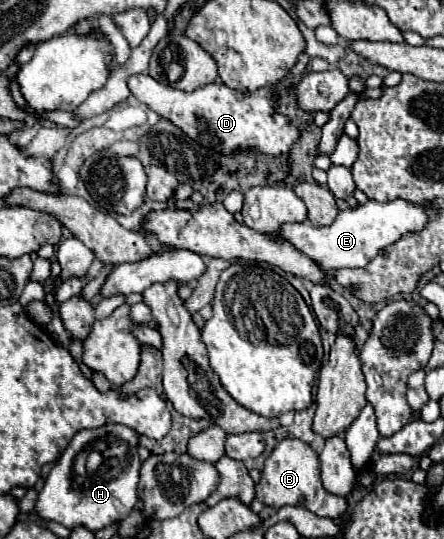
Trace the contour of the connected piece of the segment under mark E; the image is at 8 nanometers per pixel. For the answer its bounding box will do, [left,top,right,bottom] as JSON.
[267,199,427,271]

